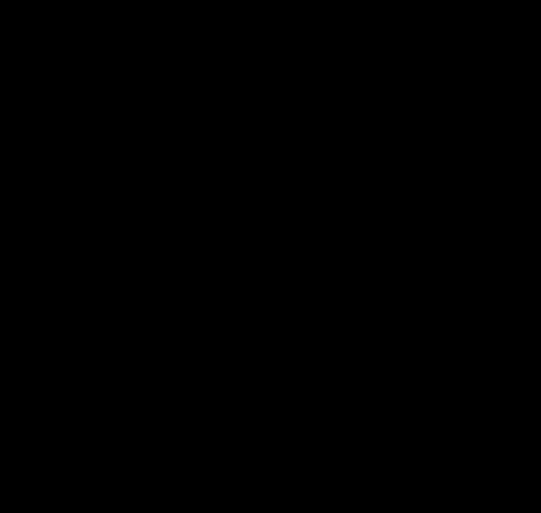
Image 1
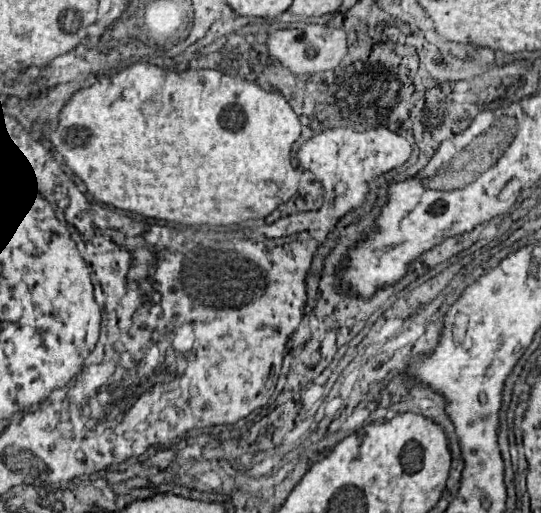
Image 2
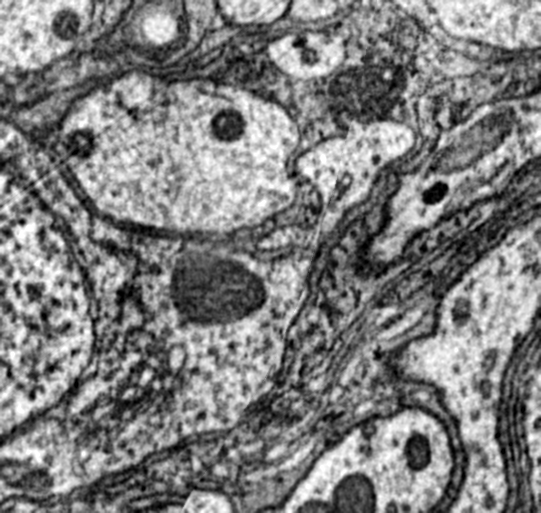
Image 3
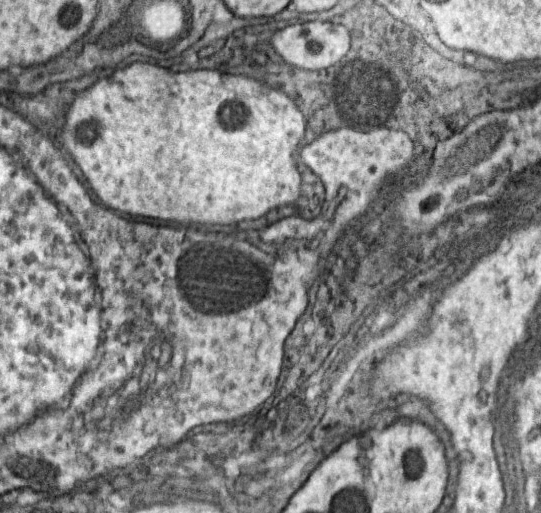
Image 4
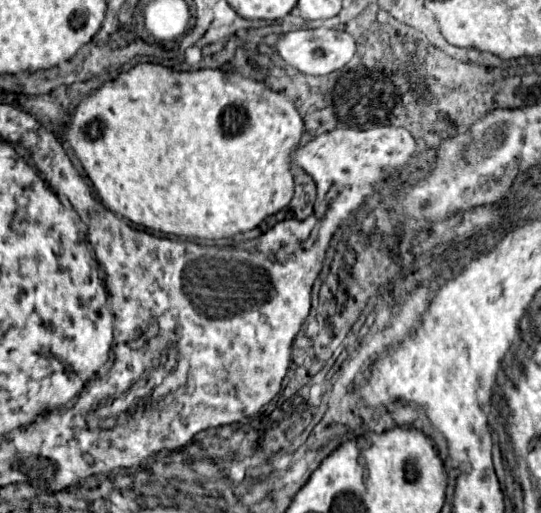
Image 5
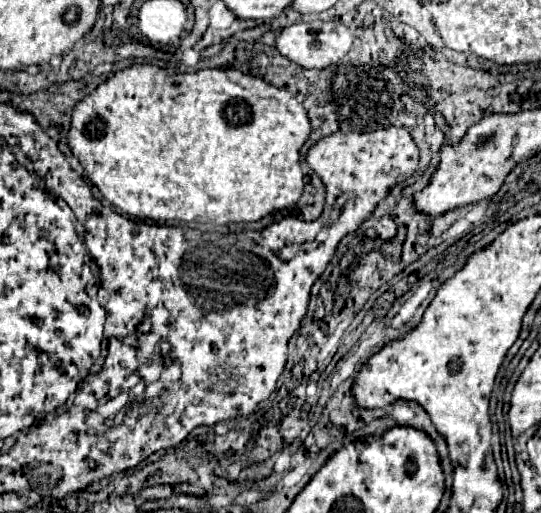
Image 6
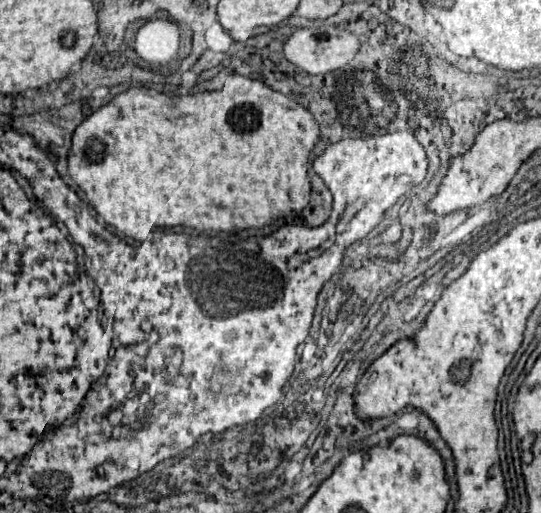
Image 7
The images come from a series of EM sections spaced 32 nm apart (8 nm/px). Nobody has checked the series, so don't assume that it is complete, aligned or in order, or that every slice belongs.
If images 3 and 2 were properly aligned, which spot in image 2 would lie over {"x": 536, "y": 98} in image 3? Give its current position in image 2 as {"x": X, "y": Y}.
{"x": 536, "y": 105}

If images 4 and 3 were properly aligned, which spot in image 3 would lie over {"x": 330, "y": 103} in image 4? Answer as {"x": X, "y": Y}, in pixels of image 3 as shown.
{"x": 327, "y": 112}

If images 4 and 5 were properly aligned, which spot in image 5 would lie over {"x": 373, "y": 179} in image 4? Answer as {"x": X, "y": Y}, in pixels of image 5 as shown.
{"x": 367, "y": 173}

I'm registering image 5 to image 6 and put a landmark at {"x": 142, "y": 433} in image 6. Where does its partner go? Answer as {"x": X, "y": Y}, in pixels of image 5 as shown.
{"x": 146, "y": 434}

